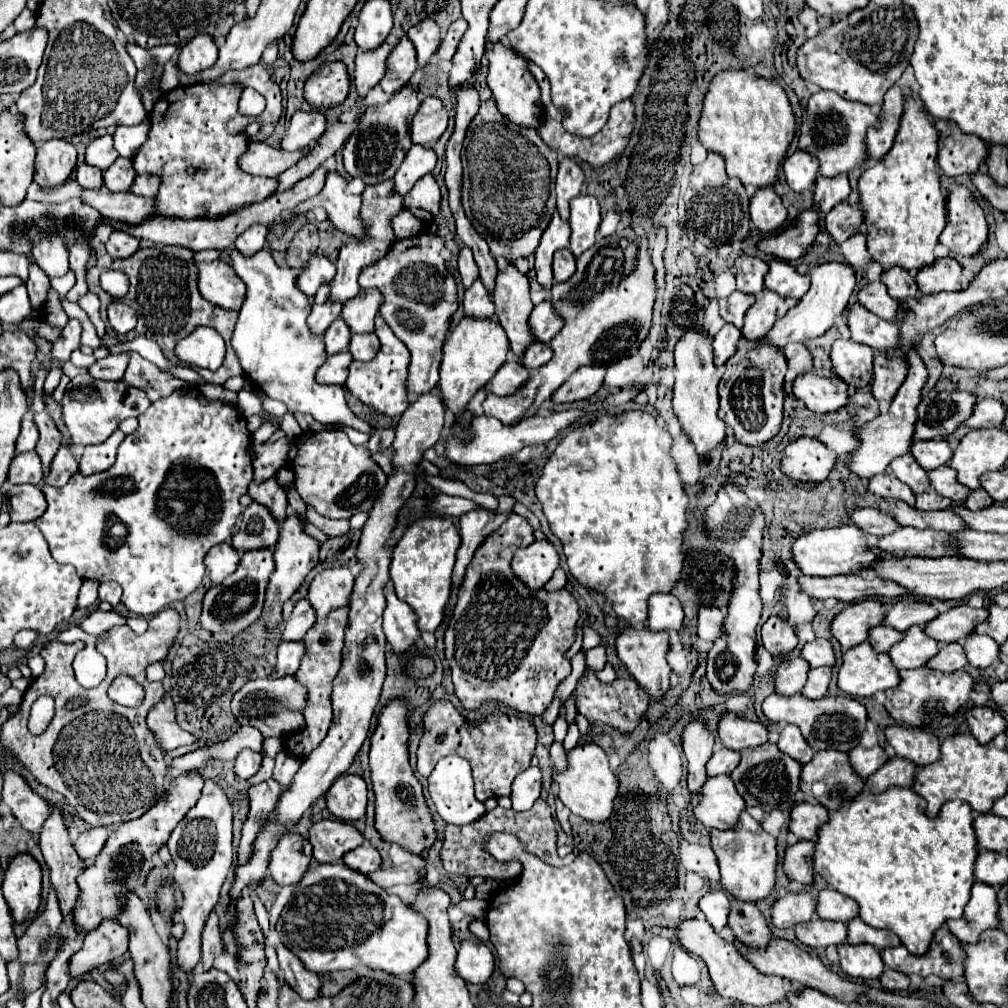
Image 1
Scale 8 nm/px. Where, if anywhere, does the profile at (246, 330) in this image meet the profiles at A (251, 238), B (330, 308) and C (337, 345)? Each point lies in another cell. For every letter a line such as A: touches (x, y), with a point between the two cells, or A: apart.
A: touches (250, 254)
B: touches (309, 325)
C: touches (324, 345)

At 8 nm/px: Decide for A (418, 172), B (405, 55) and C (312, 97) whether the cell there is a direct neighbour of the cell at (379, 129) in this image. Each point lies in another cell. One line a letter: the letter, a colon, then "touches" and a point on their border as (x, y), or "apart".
A: touches (402, 161)
B: touches (400, 88)
C: apart

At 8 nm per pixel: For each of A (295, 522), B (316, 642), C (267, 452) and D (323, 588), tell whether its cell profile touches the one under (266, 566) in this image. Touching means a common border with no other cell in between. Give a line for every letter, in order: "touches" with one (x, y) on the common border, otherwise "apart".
A: touches (267, 585)
B: apart
C: apart
D: apart

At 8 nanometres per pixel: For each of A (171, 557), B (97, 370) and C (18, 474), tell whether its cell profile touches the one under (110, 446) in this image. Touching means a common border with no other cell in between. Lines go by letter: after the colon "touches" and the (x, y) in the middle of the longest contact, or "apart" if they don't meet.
A: touches (105, 469)
B: apart
C: apart

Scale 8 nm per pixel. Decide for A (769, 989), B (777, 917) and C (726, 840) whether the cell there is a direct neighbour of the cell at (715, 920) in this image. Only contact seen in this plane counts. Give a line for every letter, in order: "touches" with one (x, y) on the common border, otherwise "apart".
A: touches (713, 927)
B: apart
C: touches (727, 893)

